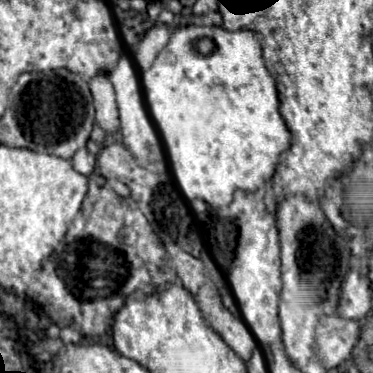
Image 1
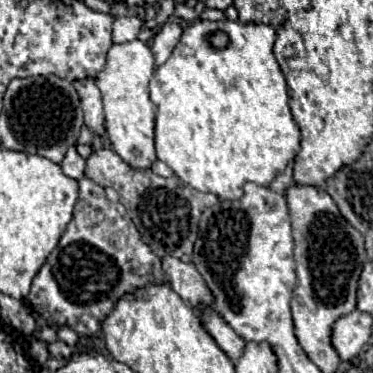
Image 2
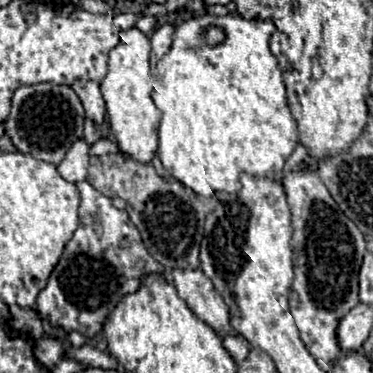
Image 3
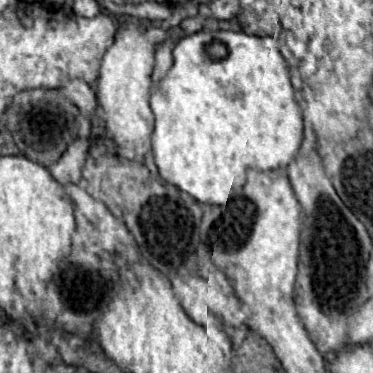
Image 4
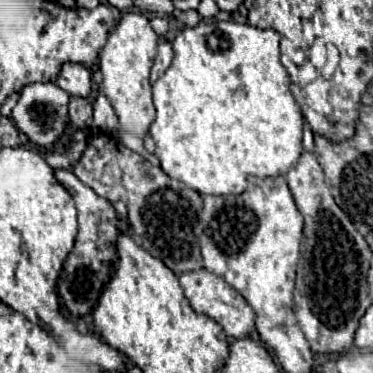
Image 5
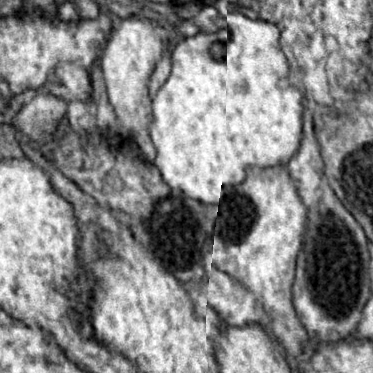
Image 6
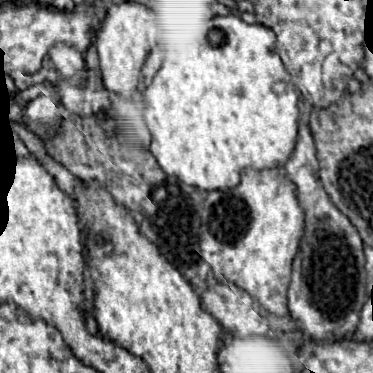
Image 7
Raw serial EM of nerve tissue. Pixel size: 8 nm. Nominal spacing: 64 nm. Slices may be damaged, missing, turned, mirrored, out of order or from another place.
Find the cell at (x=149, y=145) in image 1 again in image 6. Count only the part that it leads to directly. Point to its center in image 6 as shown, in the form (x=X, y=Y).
(x=133, y=52)

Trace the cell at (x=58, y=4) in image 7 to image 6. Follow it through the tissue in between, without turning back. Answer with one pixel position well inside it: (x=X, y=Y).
(x=66, y=12)

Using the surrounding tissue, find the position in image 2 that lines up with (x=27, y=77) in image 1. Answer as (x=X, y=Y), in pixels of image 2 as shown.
(x=17, y=82)

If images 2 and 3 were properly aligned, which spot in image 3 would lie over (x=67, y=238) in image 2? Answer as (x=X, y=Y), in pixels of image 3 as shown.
(x=71, y=244)

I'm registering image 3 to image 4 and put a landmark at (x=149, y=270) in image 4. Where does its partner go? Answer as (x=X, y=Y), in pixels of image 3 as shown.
(x=154, y=267)

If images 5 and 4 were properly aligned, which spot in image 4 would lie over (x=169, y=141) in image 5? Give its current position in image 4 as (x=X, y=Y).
(x=168, y=150)

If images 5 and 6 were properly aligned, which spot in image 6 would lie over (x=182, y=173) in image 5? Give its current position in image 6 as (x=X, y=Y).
(x=182, y=182)

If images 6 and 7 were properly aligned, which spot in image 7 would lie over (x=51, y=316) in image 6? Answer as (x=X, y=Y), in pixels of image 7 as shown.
(x=56, y=312)

